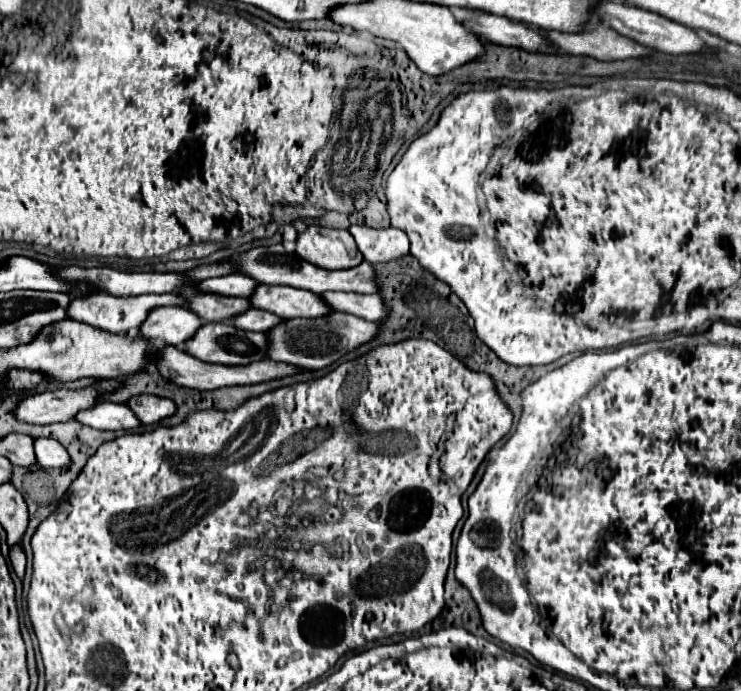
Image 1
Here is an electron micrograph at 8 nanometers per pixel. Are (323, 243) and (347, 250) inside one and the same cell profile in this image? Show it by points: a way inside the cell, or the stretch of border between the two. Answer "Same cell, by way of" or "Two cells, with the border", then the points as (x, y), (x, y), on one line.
Same cell, by way of (335, 245)

